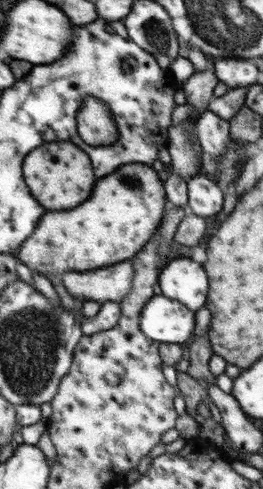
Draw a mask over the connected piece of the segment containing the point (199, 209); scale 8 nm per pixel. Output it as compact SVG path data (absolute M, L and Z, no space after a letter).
M206 174L189 177L186 186L189 212L208 219L208 216L215 216L223 210L223 192L217 188L213 178Z

